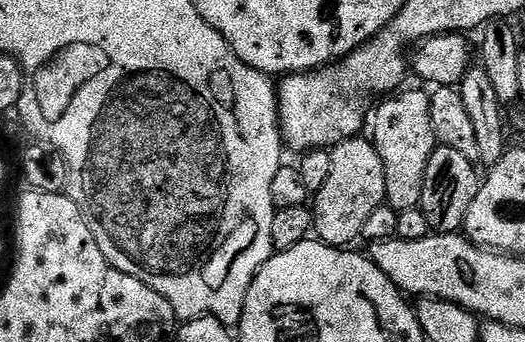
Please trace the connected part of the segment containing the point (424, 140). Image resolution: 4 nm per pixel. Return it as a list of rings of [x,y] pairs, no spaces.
[[[402,89],[392,96],[386,97],[385,102],[376,110],[371,118],[371,141],[373,147],[379,152],[379,160],[383,160],[383,176],[385,177],[385,202],[391,209],[406,210],[418,208],[423,196],[423,176],[427,172],[427,160],[431,160],[433,151],[438,145],[438,140],[431,128],[431,104],[429,94],[421,90]]]

